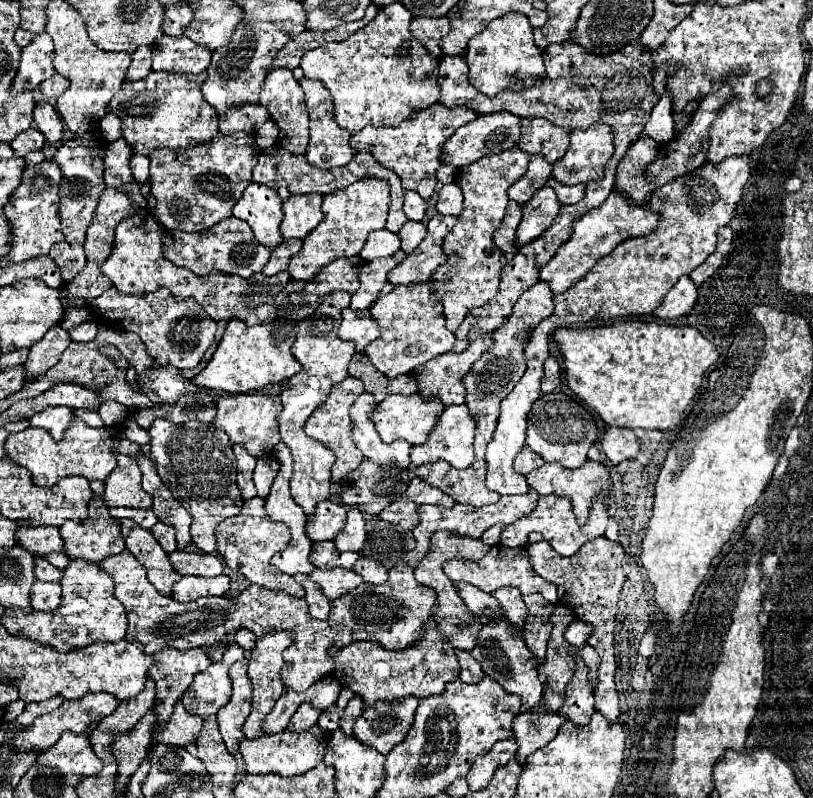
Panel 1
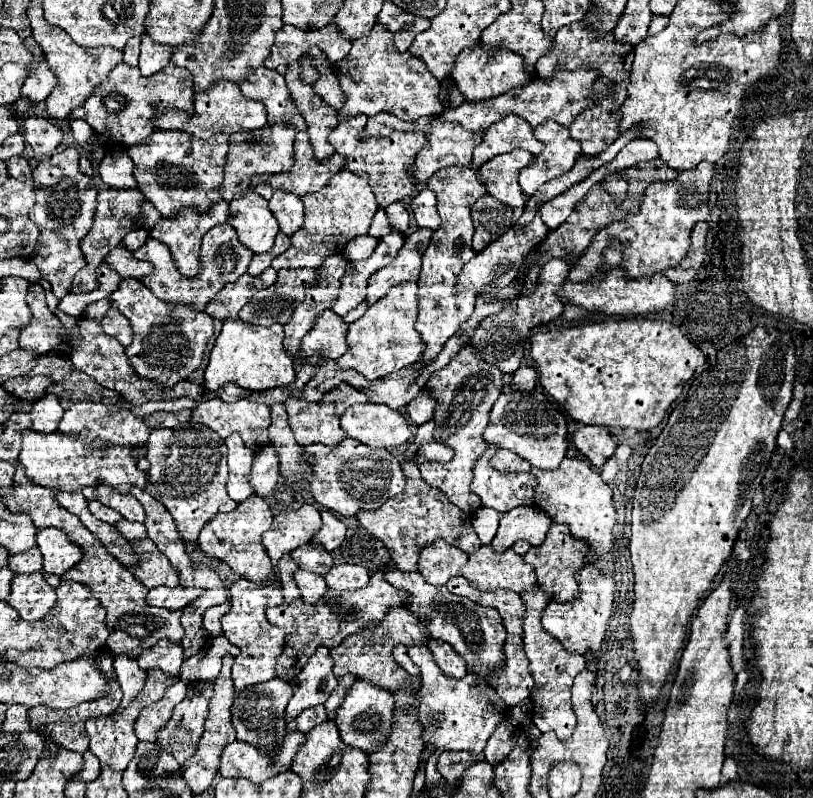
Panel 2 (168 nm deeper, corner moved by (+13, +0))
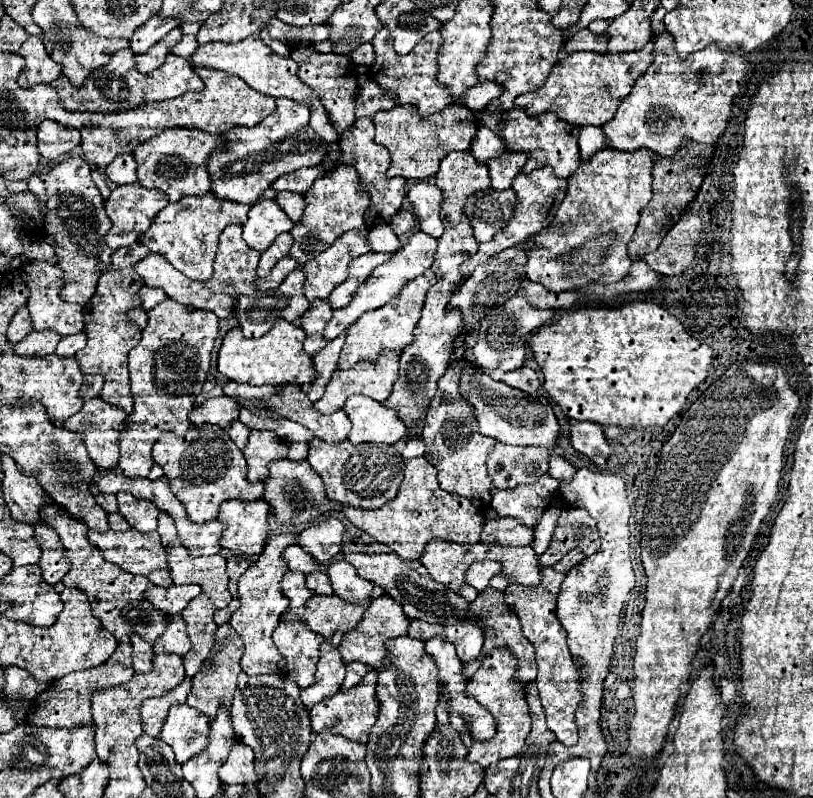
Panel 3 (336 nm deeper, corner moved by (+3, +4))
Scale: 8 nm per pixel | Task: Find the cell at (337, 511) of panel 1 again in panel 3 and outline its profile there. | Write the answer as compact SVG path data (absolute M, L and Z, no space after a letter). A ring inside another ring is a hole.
M280 533L272 537L258 561L254 561L248 571L238 579L238 599L240 609L230 617L230 625L244 641L244 655L242 655L242 671L248 675L262 675L262 673L276 673L284 675L284 659L280 657L280 651L276 649L272 641L272 633L278 625L278 619L282 611L288 607L288 599L284 597L280 589L280 581L288 569L284 569L284 549L292 543L296 543L298 533Z

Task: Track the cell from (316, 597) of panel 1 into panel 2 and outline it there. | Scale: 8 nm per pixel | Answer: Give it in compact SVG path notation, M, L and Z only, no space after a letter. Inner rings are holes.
M298 569L294 573L294 581L296 581L298 589L302 591L302 599L306 603L316 603L328 589L322 575L310 573L310 571L302 571L302 569Z

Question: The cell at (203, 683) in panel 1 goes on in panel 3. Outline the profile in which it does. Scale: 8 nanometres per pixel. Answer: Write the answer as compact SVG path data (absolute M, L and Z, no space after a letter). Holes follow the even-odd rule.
M182 703L170 707L160 739L174 749L178 763L186 763L190 757L208 747L208 733L210 717L204 717L198 709Z

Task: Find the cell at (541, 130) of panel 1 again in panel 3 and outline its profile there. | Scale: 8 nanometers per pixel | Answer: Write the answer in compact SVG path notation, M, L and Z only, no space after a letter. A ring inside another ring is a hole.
M478 127L478 133L470 147L472 155L480 165L488 163L492 157L500 157L504 151L508 153L508 147L504 145L504 139L496 133L492 133L488 127Z

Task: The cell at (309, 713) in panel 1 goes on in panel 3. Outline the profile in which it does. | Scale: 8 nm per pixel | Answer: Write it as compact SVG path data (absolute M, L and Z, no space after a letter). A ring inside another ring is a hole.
M336 633L330 641L324 641L320 645L320 659L316 665L316 683L312 687L300 691L302 703L306 705L308 711L324 697L332 697L340 689L340 685L346 677L346 669L340 659L340 653L338 653L340 637L342 637L342 633Z

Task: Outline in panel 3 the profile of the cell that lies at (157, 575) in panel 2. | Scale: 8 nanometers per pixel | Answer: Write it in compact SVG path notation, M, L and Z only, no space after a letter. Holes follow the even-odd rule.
M108 529L106 533L88 531L88 539L92 541L92 545L96 545L104 553L106 561L116 563L124 571L134 573L134 575L140 573L140 575L148 577L154 585L160 585L160 587L172 585L172 577L170 577L170 569L168 569L168 559L166 559L166 549L160 543L158 531L152 531L152 533L140 533L136 529L128 529L128 531L122 531L122 533L116 533L112 529Z

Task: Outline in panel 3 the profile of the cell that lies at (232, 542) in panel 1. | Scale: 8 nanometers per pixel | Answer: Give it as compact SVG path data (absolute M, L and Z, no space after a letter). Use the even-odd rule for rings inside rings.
M260 499L254 503L224 501L218 521L224 523L220 545L238 555L260 555L268 537L270 505Z

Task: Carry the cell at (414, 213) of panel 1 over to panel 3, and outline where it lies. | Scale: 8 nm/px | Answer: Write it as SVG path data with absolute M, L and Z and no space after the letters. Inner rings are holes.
M400 209L400 211L396 213L396 217L392 217L392 221L390 221L390 227L392 227L392 231L394 231L396 235L406 235L406 233L410 233L410 231L414 229L414 225L416 225L416 219L414 219L414 215L412 215L410 211L406 211L406 209Z

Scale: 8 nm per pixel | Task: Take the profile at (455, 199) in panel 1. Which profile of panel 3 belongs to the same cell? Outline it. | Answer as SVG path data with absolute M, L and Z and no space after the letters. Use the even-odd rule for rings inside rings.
M426 181L414 183L408 191L408 199L420 219L420 231L436 239L444 233L444 225L440 221L440 197L442 197L440 189Z

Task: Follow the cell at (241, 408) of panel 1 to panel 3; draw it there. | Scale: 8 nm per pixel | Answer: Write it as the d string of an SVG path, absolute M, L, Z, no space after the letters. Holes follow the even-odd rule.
M216 397L216 399L206 399L200 407L194 407L190 411L190 421L194 425L202 423L216 423L222 429L230 429L232 421L240 417L242 405L234 397Z

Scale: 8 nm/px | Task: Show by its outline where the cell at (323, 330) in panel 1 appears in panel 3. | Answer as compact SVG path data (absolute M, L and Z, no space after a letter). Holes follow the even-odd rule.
M368 229L344 233L340 241L336 241L332 247L328 247L324 253L316 255L312 261L304 265L304 295L310 303L316 299L326 299L340 283L348 279L350 261L370 251L366 243L366 233Z

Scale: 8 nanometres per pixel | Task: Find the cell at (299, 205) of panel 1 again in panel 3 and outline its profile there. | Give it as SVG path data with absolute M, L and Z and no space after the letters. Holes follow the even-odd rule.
M280 191L274 201L282 207L282 211L294 223L300 223L300 217L302 217L302 211L304 211L304 195L298 195L298 193L292 193L292 191Z

